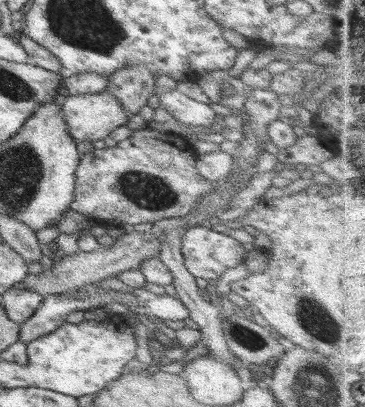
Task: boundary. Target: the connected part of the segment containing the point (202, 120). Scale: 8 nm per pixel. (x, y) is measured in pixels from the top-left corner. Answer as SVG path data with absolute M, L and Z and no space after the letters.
M169 90L159 94L159 106L178 123L192 127L210 127L215 119L211 104L197 102L187 98L177 90Z

